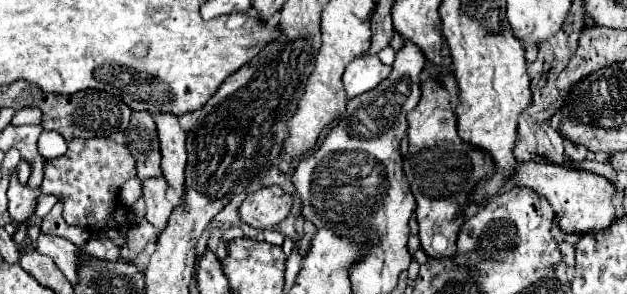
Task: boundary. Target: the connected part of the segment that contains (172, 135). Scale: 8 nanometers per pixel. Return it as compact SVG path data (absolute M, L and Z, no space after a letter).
M159 113L155 117L159 145L161 145L161 169L167 183L171 183L177 195L183 195L183 171L185 171L185 131L173 113Z

